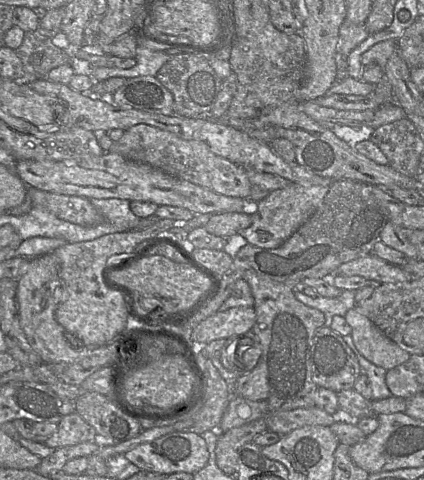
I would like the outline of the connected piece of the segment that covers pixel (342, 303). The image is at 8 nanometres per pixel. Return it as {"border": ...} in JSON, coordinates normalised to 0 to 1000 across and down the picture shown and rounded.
{"border":[[[807,604],[804,613],[795,619],[788,621],[774,621],[774,619],[762,619],[762,617],[750,617],[750,619],[731,619],[708,606],[693,606],[698,621],[719,633],[722,638],[743,642],[755,646],[764,656],[769,665],[769,679],[778,677],[781,665],[792,658],[814,658],[814,654],[825,646],[837,642],[837,606],[828,604]]]}

